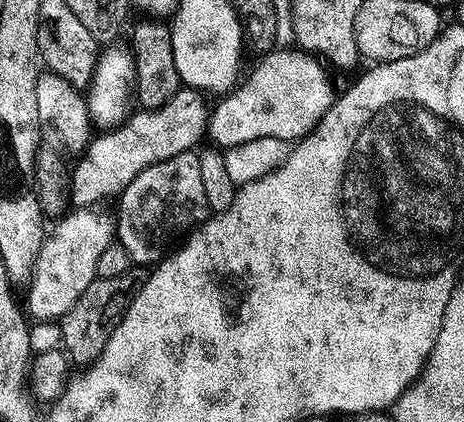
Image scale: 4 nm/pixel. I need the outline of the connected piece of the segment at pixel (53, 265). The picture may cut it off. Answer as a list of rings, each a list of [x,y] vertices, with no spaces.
[[[78,209],[73,213],[68,213],[53,224],[54,232],[47,234],[42,241],[42,248],[34,262],[34,271],[30,275],[28,290],[26,295],[26,303],[24,299],[24,307],[28,312],[29,318],[34,321],[58,321],[63,315],[68,313],[68,309],[72,309],[72,305],[76,305],[76,301],[80,301],[80,293],[84,293],[84,289],[88,289],[88,285],[96,277],[96,264],[100,262],[100,256],[104,254],[104,249],[108,249],[108,245],[115,238],[116,227],[106,215],[93,215],[95,212],[90,209]]]

